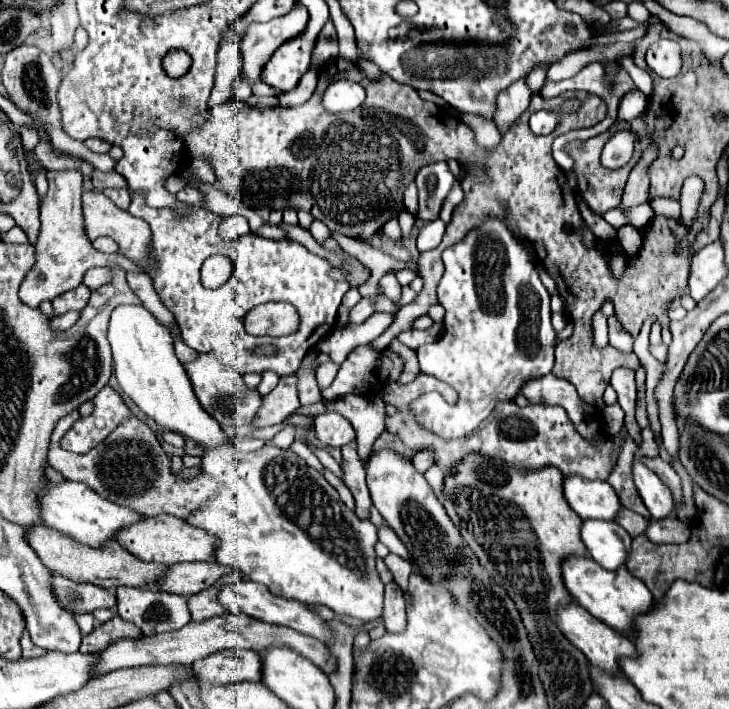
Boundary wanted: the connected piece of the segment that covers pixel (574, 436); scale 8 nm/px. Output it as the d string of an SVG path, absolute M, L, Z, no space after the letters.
M423 372L417 374L417 378L409 384L397 384L397 382L385 384L383 400L397 406L397 414L385 418L385 430L399 436L401 442L413 452L433 450L435 464L445 472L451 472L451 468L461 460L465 460L465 456L469 454L479 454L483 458L497 458L517 470L539 470L545 466L555 466L565 476L583 476L587 480L607 480L609 472L615 468L611 460L613 436L607 436L605 440L601 440L601 444L593 444L593 440L581 438L581 434L573 428L571 420L567 418L567 412L559 406L529 404L525 408L519 408L515 402L497 404L493 416L489 416L489 420L469 438L461 438L453 442L439 440L437 436L417 428L415 424L411 426L411 418L407 414L409 404L425 392L439 392L447 402L455 402L455 392L453 388L449 388L449 384L441 384L441 380L433 380L433 376L425 376Z

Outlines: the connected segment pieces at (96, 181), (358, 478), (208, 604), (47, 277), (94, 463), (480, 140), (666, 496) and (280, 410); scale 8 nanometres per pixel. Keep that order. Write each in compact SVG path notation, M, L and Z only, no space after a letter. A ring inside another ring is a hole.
M95 170L95 172L91 174L91 182L93 182L93 188L95 188L95 190L127 188L125 178L123 178L121 174L117 174L115 170L113 170L113 172L99 172L99 170Z
M349 442L347 446L343 446L341 454L343 454L343 462L341 462L343 476L341 478L355 498L355 504L357 504L355 512L359 518L369 518L367 512L373 504L371 504L371 496L365 484L365 468L363 468L361 458L357 456L357 442Z
M221 578L217 584L213 584L211 588L207 588L205 592L199 592L199 594L195 594L195 596L191 596L191 598L187 600L193 620L199 622L199 620L207 620L207 618L213 618L213 616L221 616L221 614L225 612L225 608L223 608L223 606L219 604L219 600L217 600L217 594L219 594L221 588L223 588L225 584L229 584L229 582L233 582L233 580Z
M75 170L47 172L47 180L49 180L49 190L41 200L41 234L35 244L37 262L29 270L29 274L25 276L19 288L19 296L25 304L35 308L43 300L53 300L55 296L65 294L67 290L73 290L83 282L83 274L89 268L108 267L113 264L126 272L141 272L141 268L125 256L119 253L97 252L87 240L83 230L83 214L81 214L81 192L83 192L81 172L75 172Z
M78 410L63 416L53 430L51 446L49 446L49 466L55 468L59 474L63 474L67 480L83 482L89 488L93 488L97 494L105 496L107 500L133 508L143 516L173 514L185 518L197 512L211 498L213 494L211 476L201 474L193 480L179 482L169 468L169 456L159 446L157 436L137 416L119 424L119 428L113 434L109 434L107 440L101 442L89 454L73 454L63 450L60 441L64 436L64 427L72 427L79 417Z
M463 114L461 122L467 124L473 130L475 142L483 150L493 150L501 142L501 134L499 134L497 126L491 120L485 120L485 118L473 116L473 114Z
M637 458L633 462L633 478L653 520L663 520L673 514L675 502L673 502L671 490L659 480L655 472L645 468L645 464L641 464Z
M285 376L279 380L277 388L263 396L263 404L257 412L257 420L251 426L265 428L281 424L297 408L297 376Z

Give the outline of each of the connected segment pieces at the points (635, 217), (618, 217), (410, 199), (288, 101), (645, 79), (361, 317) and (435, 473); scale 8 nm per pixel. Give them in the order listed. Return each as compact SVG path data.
M641 204L641 206L635 206L633 210L629 210L629 220L631 220L631 224L635 226L635 228L639 228L639 226L647 226L651 220L653 220L653 210L651 210L651 206L649 204Z
M609 210L609 212L605 212L603 214L603 218L613 226L613 228L621 228L621 226L625 226L625 224L629 224L629 220L625 218L625 210Z
M411 182L411 184L405 188L403 204L405 204L405 208L415 216L415 212L417 212L417 188L415 188L415 182Z
M313 68L309 74L305 74L299 84L289 90L289 92L281 92L281 96L277 96L279 104L281 106L297 106L297 104L303 104L315 90L315 84L317 84L317 70Z
M623 57L619 63L627 70L637 88L649 98L653 91L653 81L649 73L637 67L632 57Z
M363 298L357 306L353 306L351 308L351 312L349 312L349 322L347 322L347 326L349 324L361 324L361 322L365 322L371 314L373 314L373 300L375 298Z
M431 466L431 468L425 472L425 478L427 478L429 486L433 488L435 496L441 500L441 496L443 496L443 478L445 478L445 474L443 474L437 466Z

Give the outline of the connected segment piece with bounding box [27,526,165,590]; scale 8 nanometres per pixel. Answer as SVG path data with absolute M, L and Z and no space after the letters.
M37 526L37 528L31 528L27 532L27 542L37 552L41 562L49 570L53 570L55 574L69 576L71 580L77 580L81 584L83 582L85 584L95 584L95 586L101 586L101 588L107 588L107 590L115 590L119 586L153 588L153 580L157 580L157 576L161 576L161 572L165 572L165 566L155 564L155 562L141 562L131 552L121 548L117 540L109 540L105 548L97 550L97 548L81 544L81 542L73 540L71 536L65 536L57 530L53 530L53 528Z

